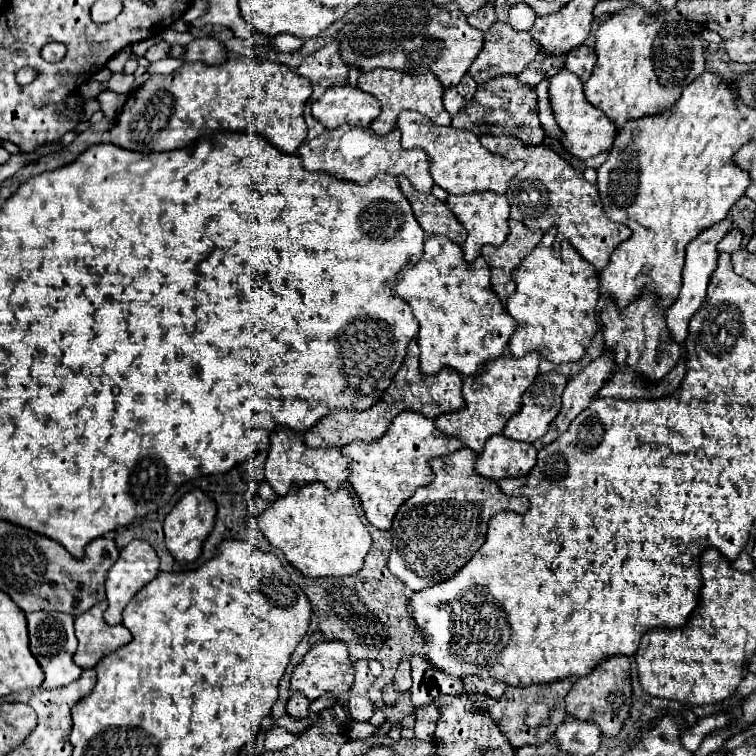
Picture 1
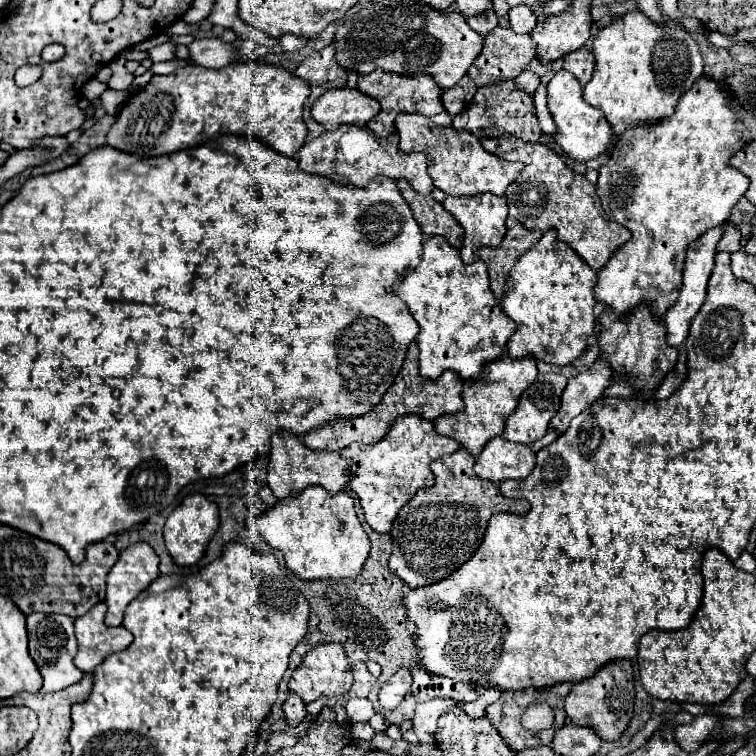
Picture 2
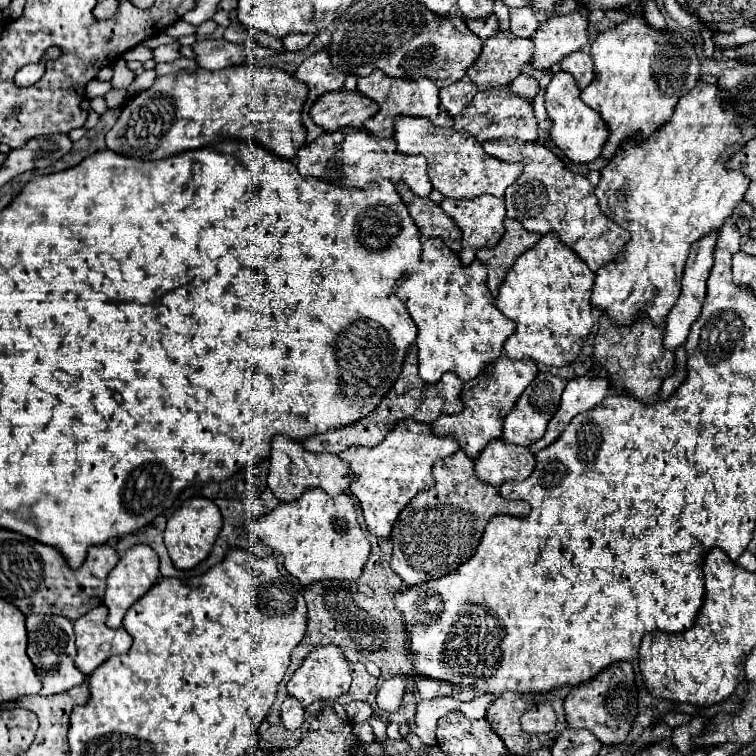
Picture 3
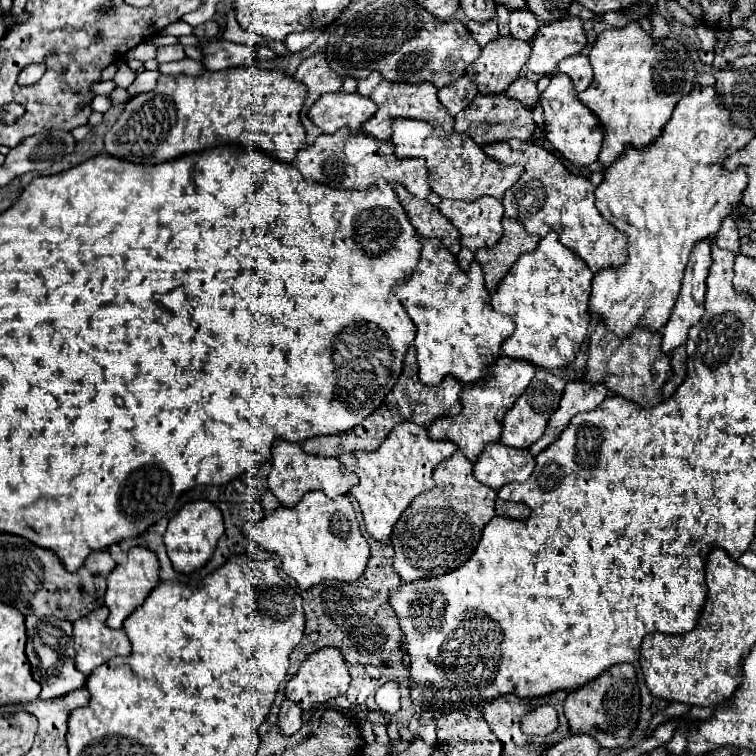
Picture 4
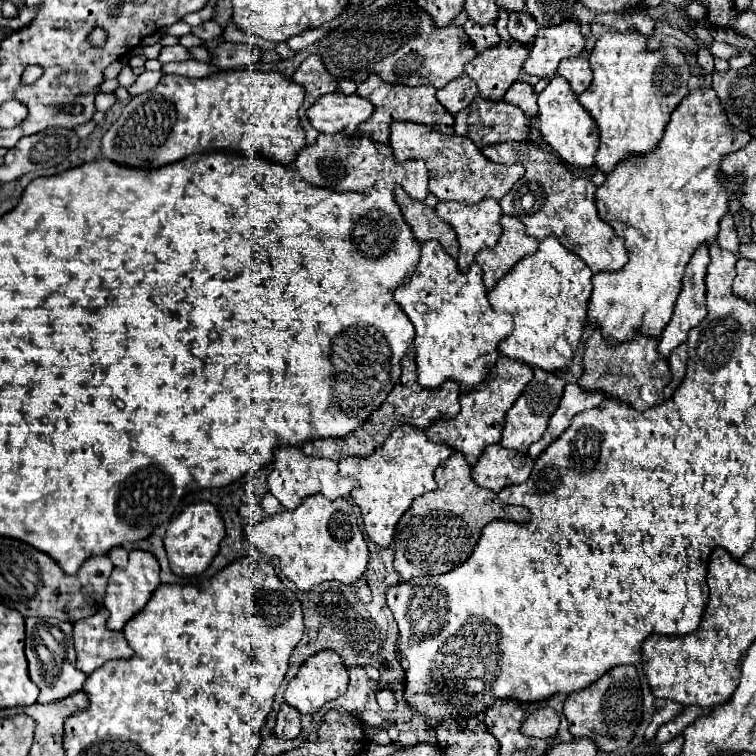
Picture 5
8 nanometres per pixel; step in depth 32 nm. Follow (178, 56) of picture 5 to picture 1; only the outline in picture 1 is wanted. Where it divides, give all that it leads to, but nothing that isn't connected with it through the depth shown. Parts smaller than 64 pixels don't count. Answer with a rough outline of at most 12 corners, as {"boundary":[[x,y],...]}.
{"boundary":[[168,42],[154,44],[146,58],[150,62],[170,56]]}

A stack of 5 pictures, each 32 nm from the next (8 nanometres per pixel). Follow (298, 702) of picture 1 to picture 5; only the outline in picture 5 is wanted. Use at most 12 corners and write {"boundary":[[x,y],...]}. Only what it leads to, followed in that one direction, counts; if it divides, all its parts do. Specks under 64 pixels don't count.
{"boundary":[[282,704],[272,732],[280,740],[298,738],[300,714]]}

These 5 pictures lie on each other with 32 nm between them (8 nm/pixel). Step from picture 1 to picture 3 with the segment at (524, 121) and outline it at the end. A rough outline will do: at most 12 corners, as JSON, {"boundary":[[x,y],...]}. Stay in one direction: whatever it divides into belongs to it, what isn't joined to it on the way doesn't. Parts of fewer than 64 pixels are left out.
{"boundary":[[508,88],[478,92],[454,130],[480,144],[534,142],[532,104]]}

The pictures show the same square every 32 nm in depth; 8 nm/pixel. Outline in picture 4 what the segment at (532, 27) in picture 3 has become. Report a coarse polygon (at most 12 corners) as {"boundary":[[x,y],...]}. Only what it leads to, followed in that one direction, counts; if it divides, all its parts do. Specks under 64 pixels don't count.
{"boundary":[[528,8],[510,12],[510,36],[532,40],[538,26]]}

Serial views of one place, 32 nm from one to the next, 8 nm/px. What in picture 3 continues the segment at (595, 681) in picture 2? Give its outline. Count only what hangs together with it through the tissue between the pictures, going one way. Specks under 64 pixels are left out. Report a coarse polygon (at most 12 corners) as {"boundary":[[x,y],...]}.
{"boundary":[[630,662],[570,690],[572,728],[624,744],[638,714]]}

